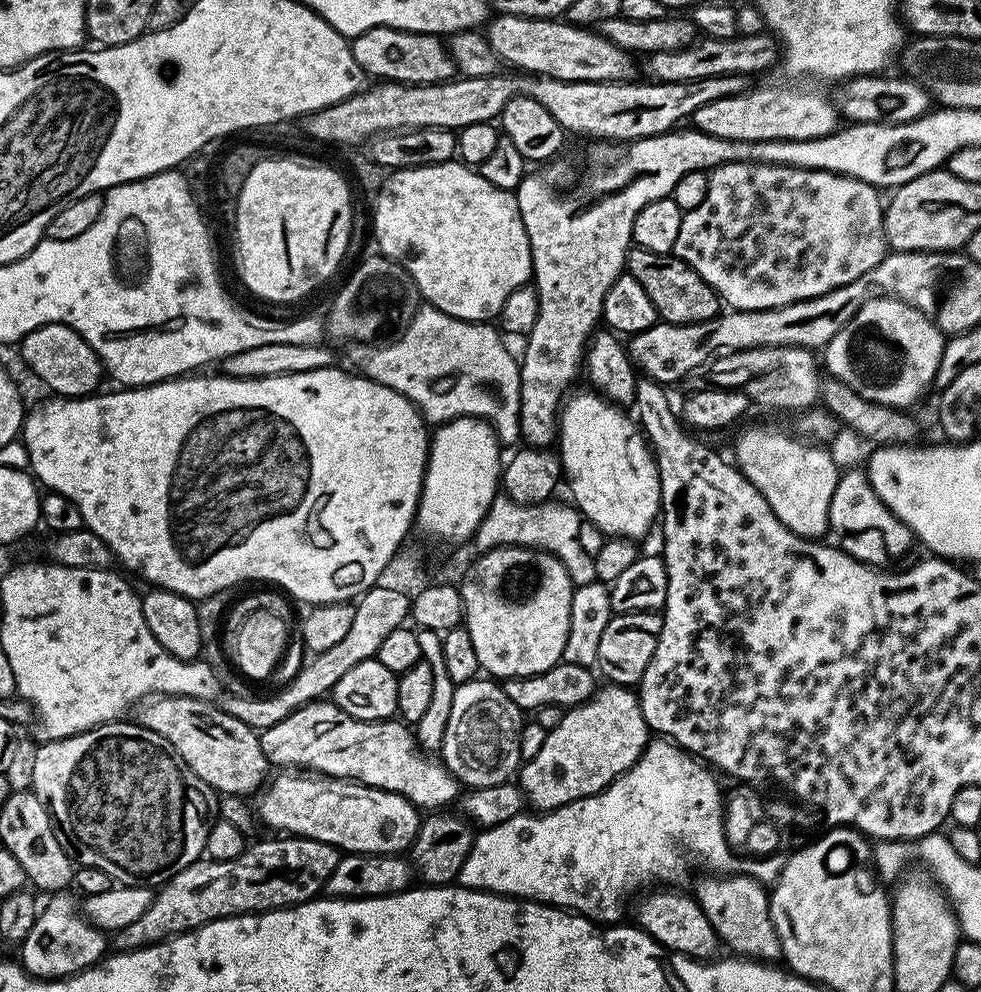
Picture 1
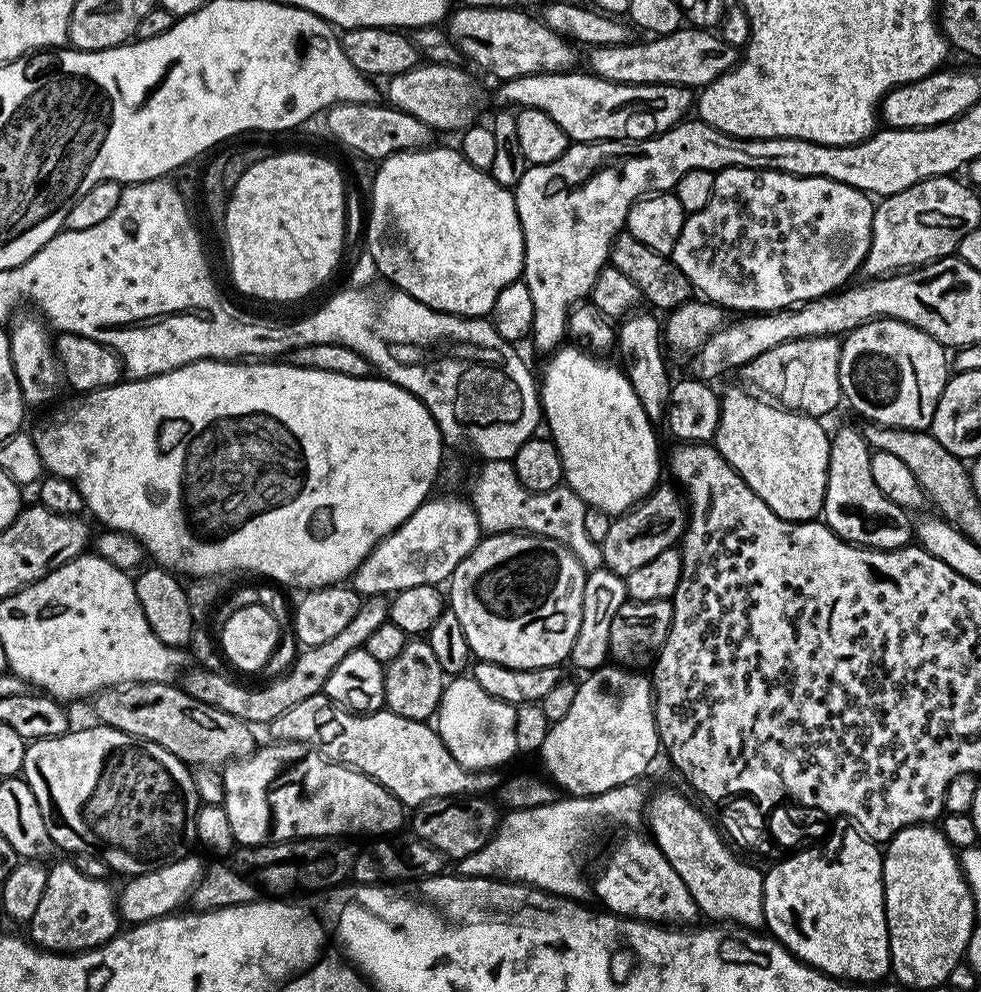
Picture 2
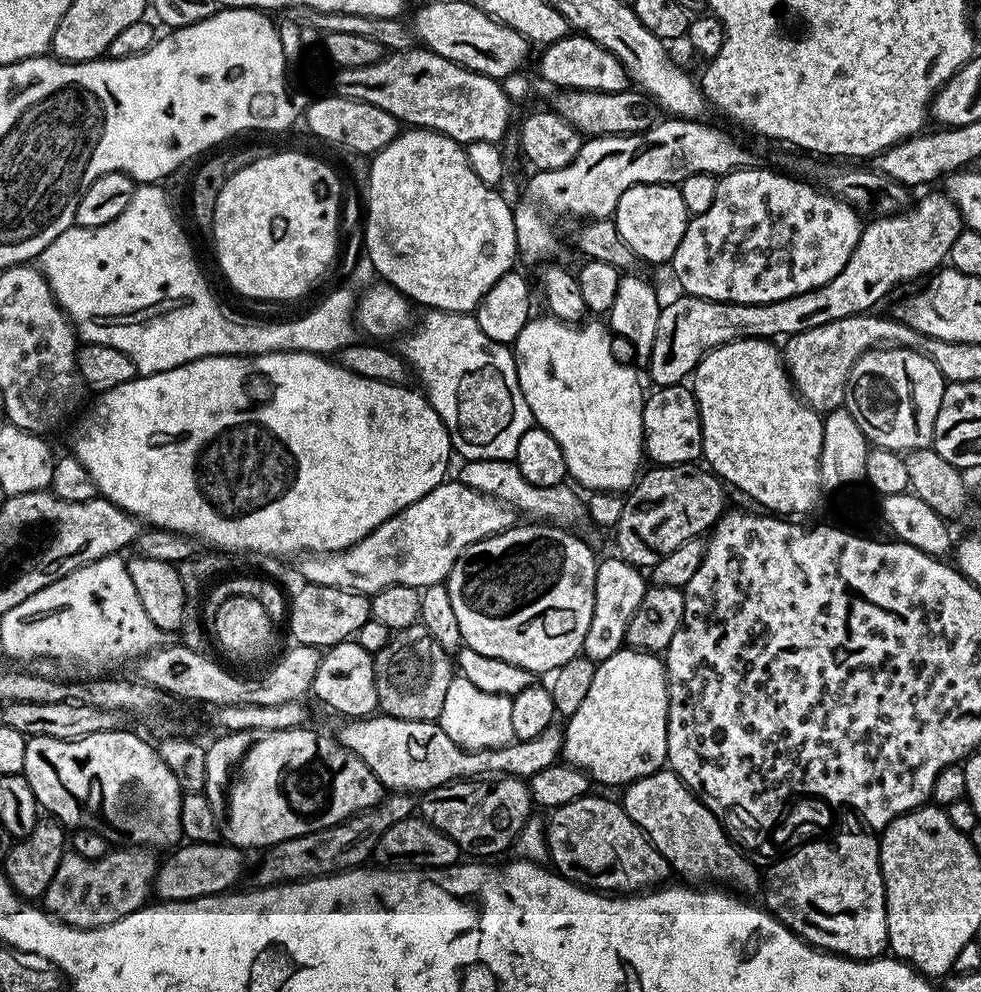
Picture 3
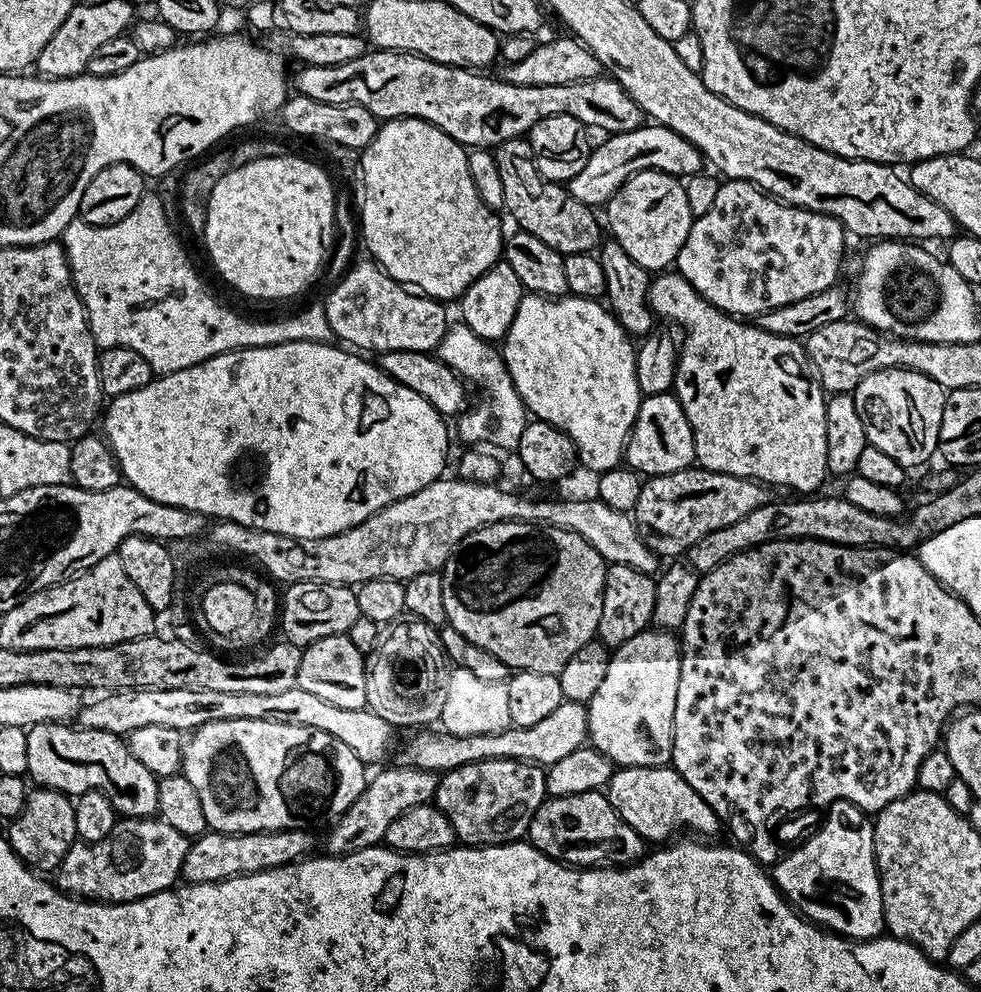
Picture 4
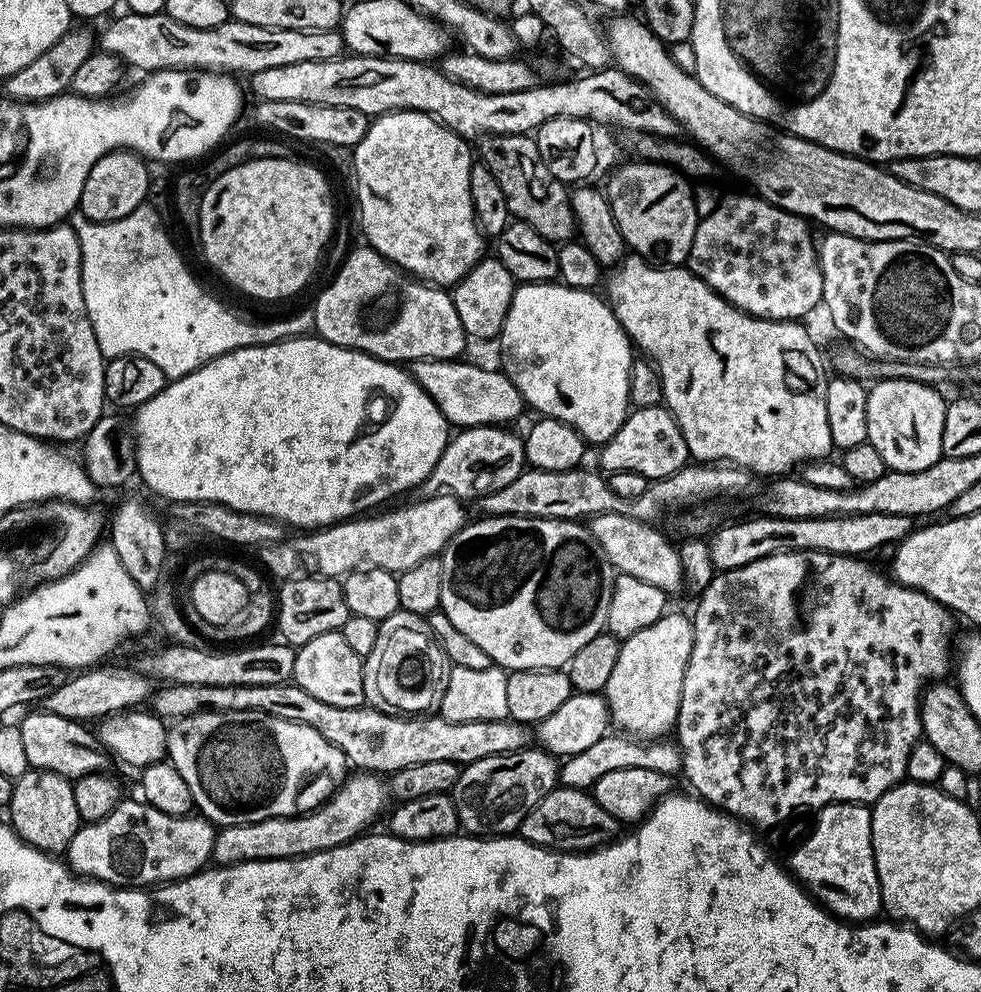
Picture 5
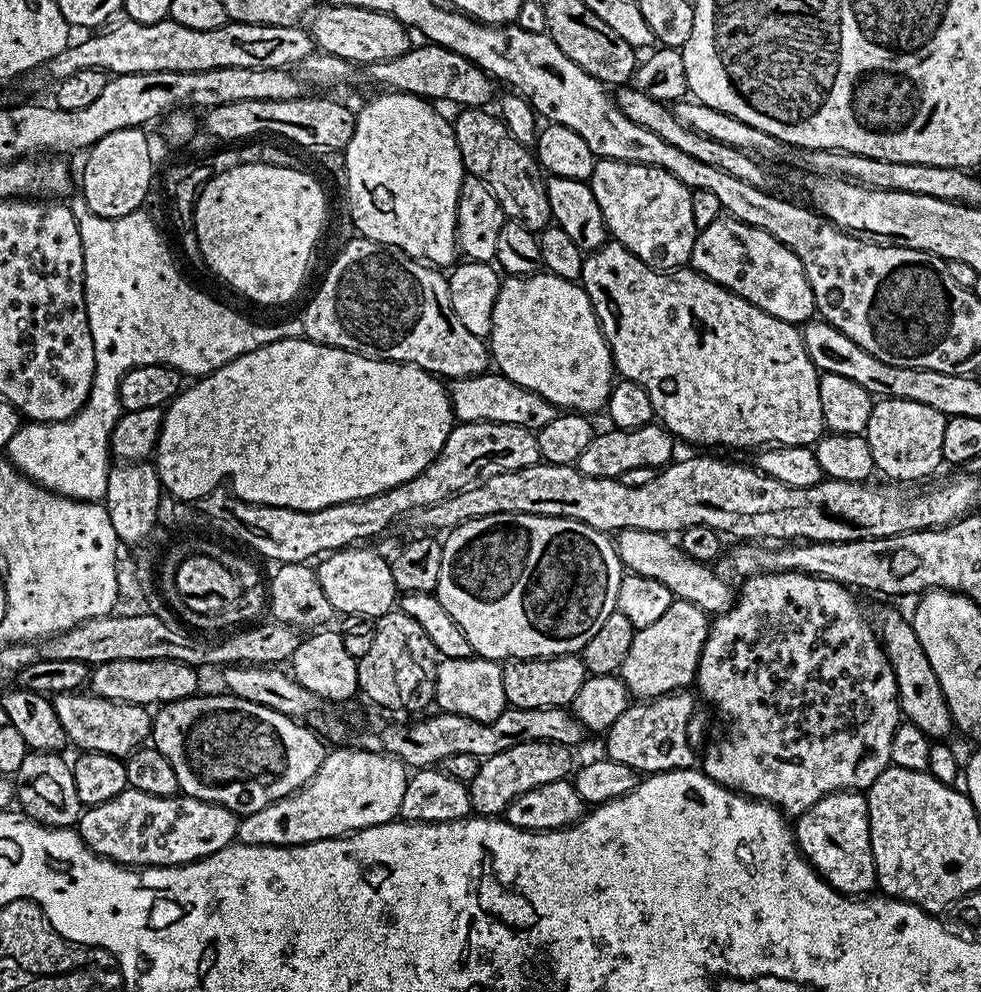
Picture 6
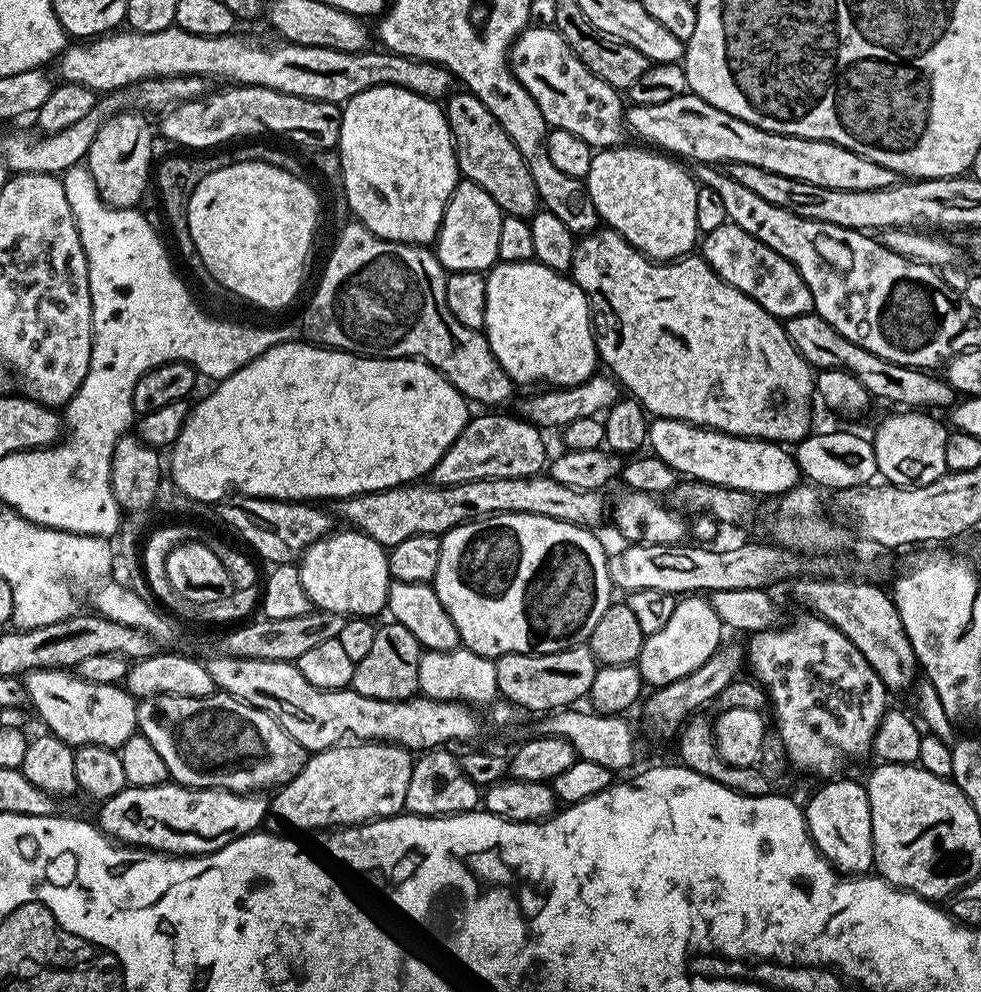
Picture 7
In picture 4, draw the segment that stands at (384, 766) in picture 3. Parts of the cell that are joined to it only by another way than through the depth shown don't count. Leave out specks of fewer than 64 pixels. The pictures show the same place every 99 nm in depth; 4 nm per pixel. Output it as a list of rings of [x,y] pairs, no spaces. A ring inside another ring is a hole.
[[[565,702],[558,706],[547,718],[542,718],[529,728],[510,727],[497,736],[435,736],[428,730],[421,740],[416,740],[404,756],[413,768],[430,770],[443,774],[452,768],[457,768],[479,760],[528,760],[532,764],[547,766],[558,762],[558,758],[566,758],[566,754],[574,754],[574,750],[585,747],[588,736],[588,712],[583,703]]]

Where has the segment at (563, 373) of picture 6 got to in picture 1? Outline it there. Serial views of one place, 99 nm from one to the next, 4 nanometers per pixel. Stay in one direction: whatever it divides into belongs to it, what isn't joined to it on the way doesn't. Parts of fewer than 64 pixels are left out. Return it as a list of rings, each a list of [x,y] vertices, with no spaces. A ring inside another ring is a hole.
[[[587,391],[577,396],[569,395],[560,409],[558,455],[563,479],[566,484],[568,480],[568,488],[576,499],[572,500],[583,519],[594,522],[594,526],[601,528],[609,537],[639,541],[661,515],[659,466],[637,421],[631,415],[628,417],[623,407],[617,407],[595,391]]]

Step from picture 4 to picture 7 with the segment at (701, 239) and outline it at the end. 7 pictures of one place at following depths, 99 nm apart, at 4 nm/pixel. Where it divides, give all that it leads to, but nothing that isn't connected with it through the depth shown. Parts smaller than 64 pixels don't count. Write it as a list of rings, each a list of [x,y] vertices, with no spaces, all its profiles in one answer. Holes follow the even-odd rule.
[[[726,222],[718,226],[718,230],[710,230],[702,236],[702,255],[704,261],[719,274],[730,286],[746,294],[762,310],[781,321],[794,318],[796,315],[806,315],[813,311],[812,295],[796,267],[782,254],[770,250],[754,234],[746,234],[734,223]]]

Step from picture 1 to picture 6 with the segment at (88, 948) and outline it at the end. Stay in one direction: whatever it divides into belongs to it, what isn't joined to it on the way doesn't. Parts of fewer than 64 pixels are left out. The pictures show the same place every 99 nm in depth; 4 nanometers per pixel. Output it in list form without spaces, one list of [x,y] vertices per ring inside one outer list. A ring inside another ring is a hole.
[[[127,787],[110,802],[94,804],[81,811],[78,831],[84,845],[97,856],[122,864],[132,870],[141,868],[171,868],[182,864],[193,864],[195,860],[205,860],[218,850],[228,847],[236,840],[238,817],[217,804],[208,804],[192,796],[177,794],[174,796],[155,796]]]

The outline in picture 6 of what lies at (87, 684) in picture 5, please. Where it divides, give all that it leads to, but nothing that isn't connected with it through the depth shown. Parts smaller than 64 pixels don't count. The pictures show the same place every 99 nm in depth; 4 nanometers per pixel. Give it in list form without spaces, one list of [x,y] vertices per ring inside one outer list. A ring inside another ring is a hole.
[[[127,660],[97,664],[90,672],[90,692],[101,700],[113,700],[119,704],[143,704],[163,706],[176,700],[197,695],[200,684],[197,669],[191,664],[173,660]]]

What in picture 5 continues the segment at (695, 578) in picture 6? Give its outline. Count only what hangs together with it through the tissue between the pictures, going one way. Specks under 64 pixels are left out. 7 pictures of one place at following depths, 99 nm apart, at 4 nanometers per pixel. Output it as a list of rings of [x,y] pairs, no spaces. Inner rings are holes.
[[[607,512],[593,516],[587,521],[586,526],[591,530],[598,546],[602,546],[606,558],[617,573],[642,578],[642,582],[650,582],[666,594],[672,594],[680,587],[685,587],[685,573],[678,547],[675,543],[671,544],[656,526],[635,520],[621,512]]]

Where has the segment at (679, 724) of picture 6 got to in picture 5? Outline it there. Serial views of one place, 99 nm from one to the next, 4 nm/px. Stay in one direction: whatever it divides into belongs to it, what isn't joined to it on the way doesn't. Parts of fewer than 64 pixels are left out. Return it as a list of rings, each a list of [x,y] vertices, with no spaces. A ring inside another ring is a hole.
[[[609,734],[604,736],[594,746],[582,750],[582,754],[574,754],[567,757],[560,764],[559,783],[565,788],[591,789],[602,778],[602,774],[610,774],[610,770],[626,770],[637,768],[638,770],[658,770],[662,774],[675,777],[681,771],[679,743],[668,738],[657,738],[647,742],[641,742],[628,734]]]

